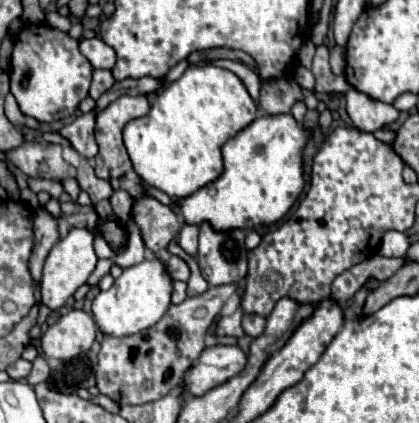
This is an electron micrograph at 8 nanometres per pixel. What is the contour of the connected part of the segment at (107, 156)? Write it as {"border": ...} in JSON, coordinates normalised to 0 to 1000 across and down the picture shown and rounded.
{"border":[[[284,227],[274,241],[265,241],[251,260],[232,270],[227,284],[227,331],[236,345],[236,364],[227,369],[227,411],[236,421],[289,421],[313,402],[313,378],[303,369],[303,355],[294,345],[289,317],[298,293],[308,293],[322,279],[337,279],[356,265],[356,241],[346,227]]]}

